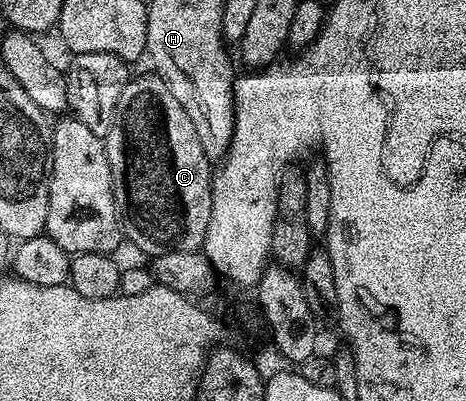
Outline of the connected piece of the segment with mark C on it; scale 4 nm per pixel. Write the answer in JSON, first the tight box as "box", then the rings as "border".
{"box":[105,74,212,257],"border":[[[157,74],[149,75],[138,77],[135,75],[128,80],[119,96],[118,104],[114,108],[111,128],[105,137],[108,166],[112,170],[112,182],[114,183],[114,204],[118,207],[120,227],[127,241],[130,239],[142,252],[150,252],[149,255],[151,257],[159,256],[165,252],[197,252],[201,249],[206,237],[208,222],[212,214],[212,190],[210,189],[212,183],[212,160],[211,157],[204,154],[204,146],[200,146],[198,135],[196,134],[196,126],[192,126],[192,118],[188,118],[184,106],[180,106],[180,102],[176,102],[172,90],[168,90],[168,86],[161,76]]]}

